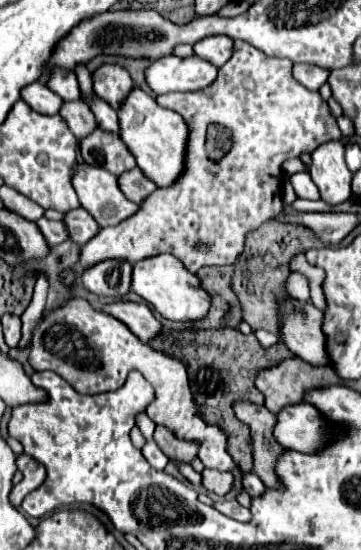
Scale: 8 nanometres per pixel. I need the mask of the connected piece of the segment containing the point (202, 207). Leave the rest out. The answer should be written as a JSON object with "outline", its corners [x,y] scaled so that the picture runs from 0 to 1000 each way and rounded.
{"outline":[[[648,73],[643,105],[604,127],[604,142],[587,156],[543,167],[476,167],[438,175],[432,185],[493,204],[526,233],[515,287],[521,305],[499,320],[499,331],[476,338],[476,345],[438,342],[399,364],[399,371],[388,371],[382,389],[332,404],[327,411],[283,415],[249,440],[238,440],[222,458],[216,480],[166,495],[166,513],[177,520],[205,520],[238,487],[316,469],[371,480],[432,462],[476,462],[499,469],[521,484],[521,491],[537,495],[576,480],[615,484],[659,476],[665,462],[676,458],[681,429],[698,418],[715,418],[737,400],[765,396],[787,385],[781,295],[831,284],[831,276],[864,276],[898,258],[942,255],[947,247],[931,218],[909,200],[909,189],[886,178],[881,167],[859,167],[831,156],[809,142],[803,127],[809,113],[798,113],[792,105],[781,109],[737,102],[698,80]]]}

